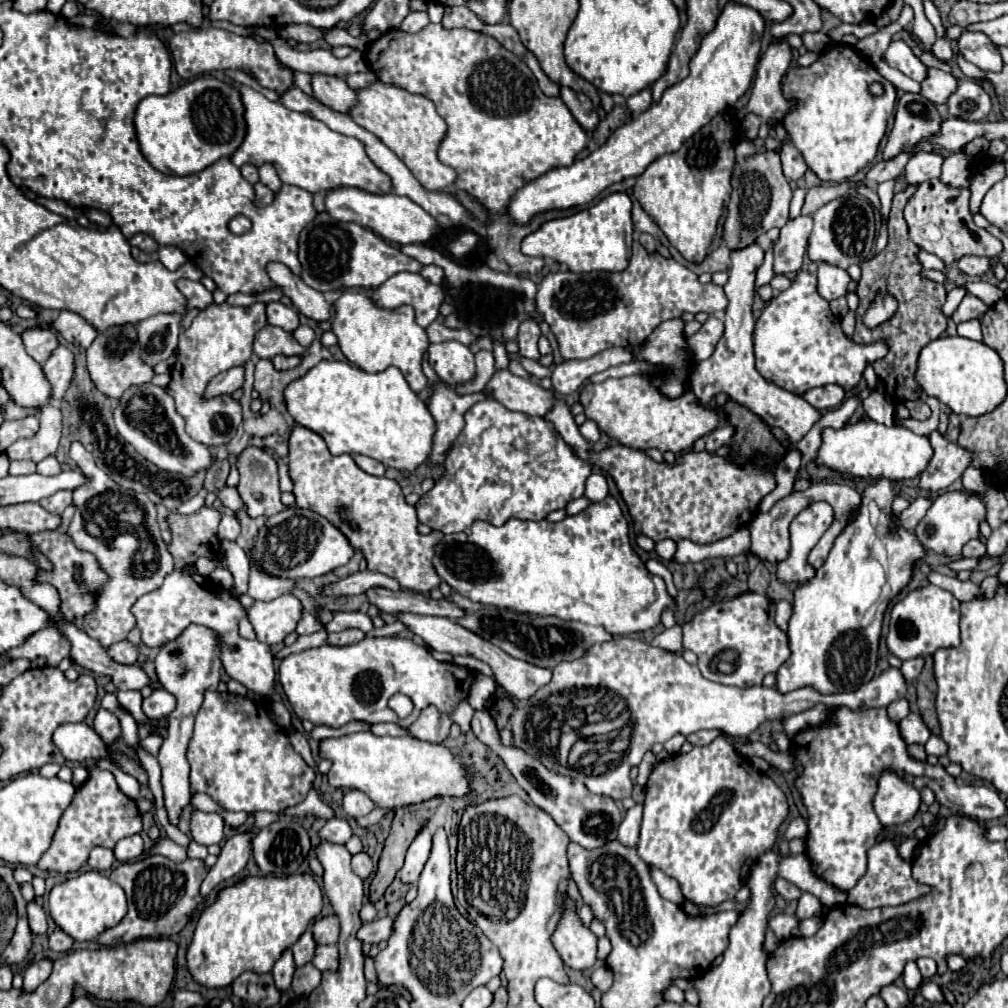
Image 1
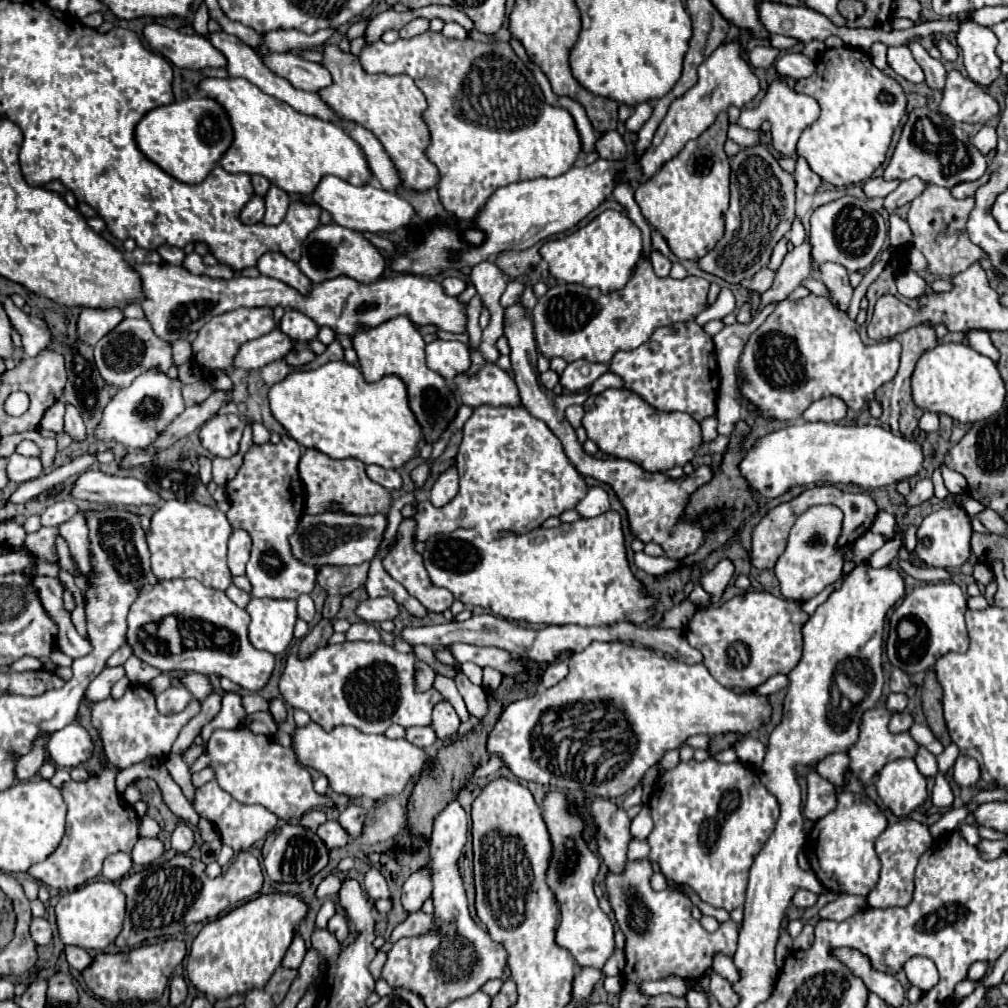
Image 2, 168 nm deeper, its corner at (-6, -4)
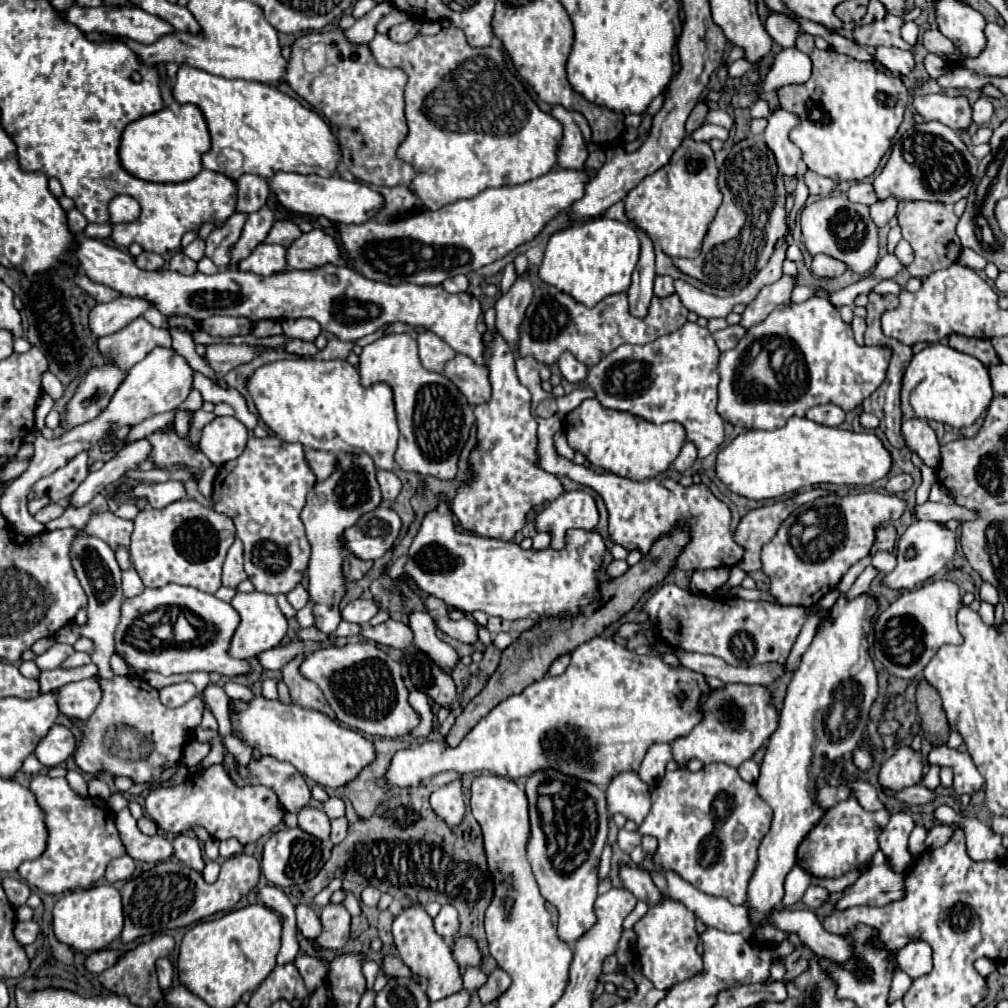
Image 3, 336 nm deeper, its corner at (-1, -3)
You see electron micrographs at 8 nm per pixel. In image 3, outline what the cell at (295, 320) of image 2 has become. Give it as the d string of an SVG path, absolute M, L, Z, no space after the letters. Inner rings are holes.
M289 318L283 320L283 334L287 338L299 338L299 340L307 340L313 342L321 332L321 326L313 320L313 318Z

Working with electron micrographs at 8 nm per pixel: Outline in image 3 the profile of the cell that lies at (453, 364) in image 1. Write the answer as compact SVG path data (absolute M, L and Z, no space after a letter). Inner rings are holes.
M423 332L417 338L419 342L419 358L423 362L423 366L431 372L441 374L443 366L455 358L457 352L453 352L453 348L449 348L437 334L433 332Z

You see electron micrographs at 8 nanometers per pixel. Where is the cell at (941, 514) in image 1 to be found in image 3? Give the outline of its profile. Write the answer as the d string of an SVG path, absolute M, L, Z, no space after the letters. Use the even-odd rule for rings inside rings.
M917 520L913 522L905 534L897 542L897 568L885 576L885 584L895 590L911 590L921 582L927 582L931 576L947 568L957 552L957 534L949 530L945 524L933 520Z

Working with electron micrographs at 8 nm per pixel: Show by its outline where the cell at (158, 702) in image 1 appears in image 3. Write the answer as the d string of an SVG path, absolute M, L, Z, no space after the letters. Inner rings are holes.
M179 682L179 684L161 688L159 696L167 708L179 708L185 702L189 702L193 696L197 696L197 688L191 682Z

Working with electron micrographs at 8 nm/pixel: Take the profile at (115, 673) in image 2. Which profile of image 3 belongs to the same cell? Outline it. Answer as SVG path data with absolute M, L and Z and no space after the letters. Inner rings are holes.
M93 676L59 688L57 702L65 716L77 718L79 722L87 722L89 716L95 712L97 704L101 702L101 696L103 690L99 684L99 676Z

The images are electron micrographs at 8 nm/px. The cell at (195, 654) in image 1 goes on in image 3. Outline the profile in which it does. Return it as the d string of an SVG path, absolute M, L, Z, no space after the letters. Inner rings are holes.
M177 834L173 840L171 840L171 846L173 846L173 854L175 858L179 858L181 862L189 864L191 868L195 870L203 870L203 856L201 856L201 848L199 848L199 840L189 836L189 834Z

